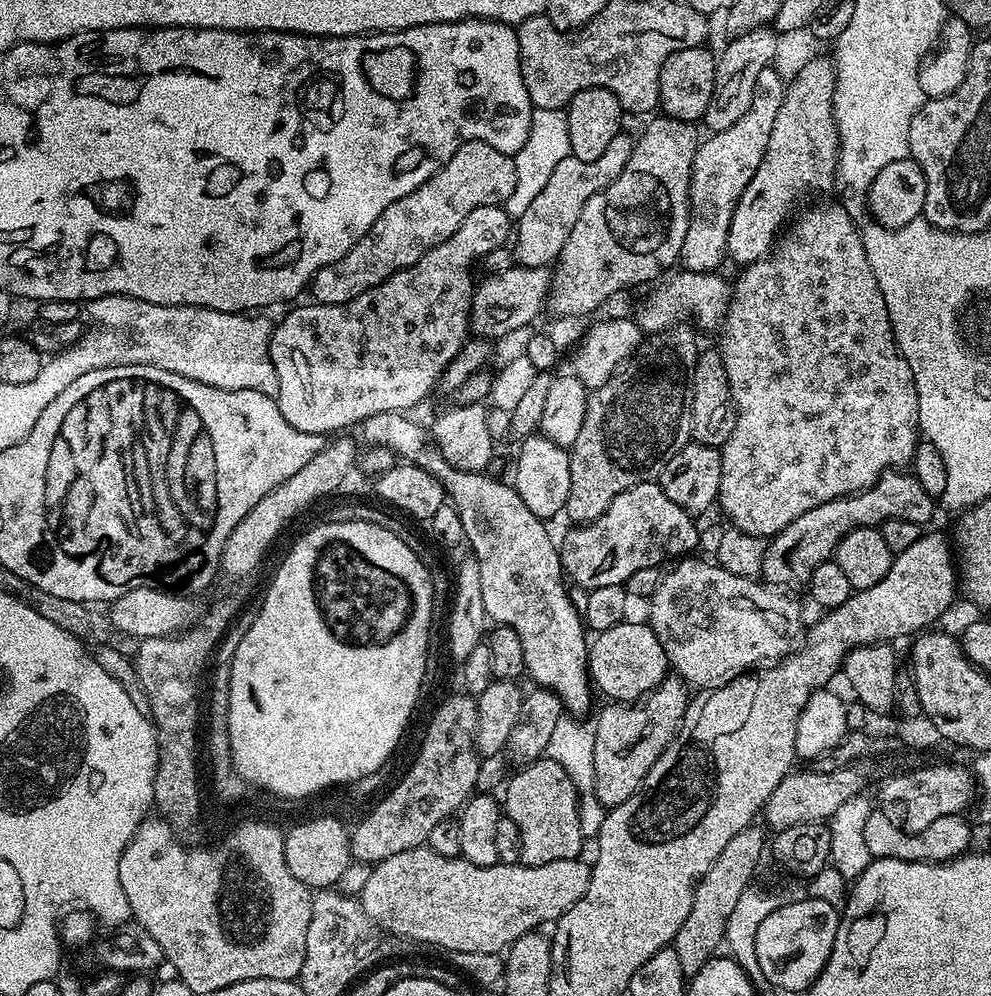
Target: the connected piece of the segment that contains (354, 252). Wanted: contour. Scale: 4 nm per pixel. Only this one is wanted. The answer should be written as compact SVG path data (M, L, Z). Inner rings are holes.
M481 140L466 142L452 155L450 162L446 162L426 183L418 186L418 190L406 194L406 198L398 198L398 202L390 202L390 206L378 214L378 222L374 222L369 232L345 256L338 258L338 262L330 262L330 266L322 266L322 270L316 272L310 285L311 299L318 304L345 304L358 298L358 294L366 294L366 290L386 282L386 278L401 268L417 264L422 254L426 254L435 244L446 242L446 238L450 238L450 234L454 234L454 230L466 222L466 214L470 214L470 210L478 210L478 206L487 204L503 205L510 194L514 194L515 185L516 161L513 157L502 154L502 150L494 150L494 146Z

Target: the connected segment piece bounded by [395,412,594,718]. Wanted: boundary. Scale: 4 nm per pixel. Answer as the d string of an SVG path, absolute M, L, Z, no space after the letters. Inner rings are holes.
M396 412L396 453L401 461L418 466L422 470L426 470L433 476L434 479L444 487L447 499L458 510L458 518L462 518L462 530L464 531L464 539L467 547L472 547L471 555L478 562L478 574L482 574L482 606L486 606L486 614L489 621L493 625L499 626L505 624L510 626L518 638L522 638L522 654L526 657L524 663L524 671L530 677L532 675L532 684L548 688L554 694L558 694L558 698L564 704L565 713L571 714L577 718L583 717L584 712L588 712L592 708L592 692L594 693L594 685L588 675L588 650L590 647L589 637L584 637L586 633L586 624L582 619L582 614L573 606L568 597L568 588L566 587L564 569L560 566L560 549L554 543L552 544L552 536L548 533L549 525L543 520L539 520L534 514L530 514L530 509L527 508L526 502L522 502L522 498L516 493L515 487L511 483L503 484L500 480L495 480L494 477L488 476L484 472L467 472L466 470L458 470L454 466L450 466L450 462L446 462L446 458L442 458L442 450L438 450L435 440L432 439L432 433L427 427L424 428L416 420L411 420L411 415L404 412Z

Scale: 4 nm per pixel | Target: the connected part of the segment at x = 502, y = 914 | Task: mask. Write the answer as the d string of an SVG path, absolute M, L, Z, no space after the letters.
M421 846L414 850L402 850L402 854L394 854L394 858L386 858L381 864L375 865L370 874L370 878L366 882L366 890L362 890L359 894L360 904L364 907L366 914L370 914L372 921L385 932L399 938L401 941L417 940L420 944L433 944L436 948L445 948L448 952L459 954L461 952L499 952L503 953L518 938L522 938L528 932L535 932L549 920L555 922L559 920L562 914L566 914L566 910L570 910L570 906L574 906L574 902L578 902L578 898L582 898L582 894L586 894L586 890L590 886L590 878L592 877L592 869L587 863L583 864L583 859L559 860L558 862L546 862L546 866L530 866L529 864L495 864L494 866L474 866L474 862L465 860L463 856L443 856L438 854L434 849L427 846Z

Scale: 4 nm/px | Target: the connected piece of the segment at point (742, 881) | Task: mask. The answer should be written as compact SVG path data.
M746 827L734 834L730 842L726 842L726 850L718 854L718 862L714 862L714 866L706 870L694 890L694 906L690 906L690 914L686 914L686 922L682 922L682 930L678 930L674 941L678 962L685 977L698 974L698 970L702 970L702 966L706 966L706 962L710 962L712 957L717 955L719 948L716 947L725 943L726 922L730 922L730 913L734 911L738 898L742 898L742 894L748 891L760 859L766 856L765 829L756 827Z

